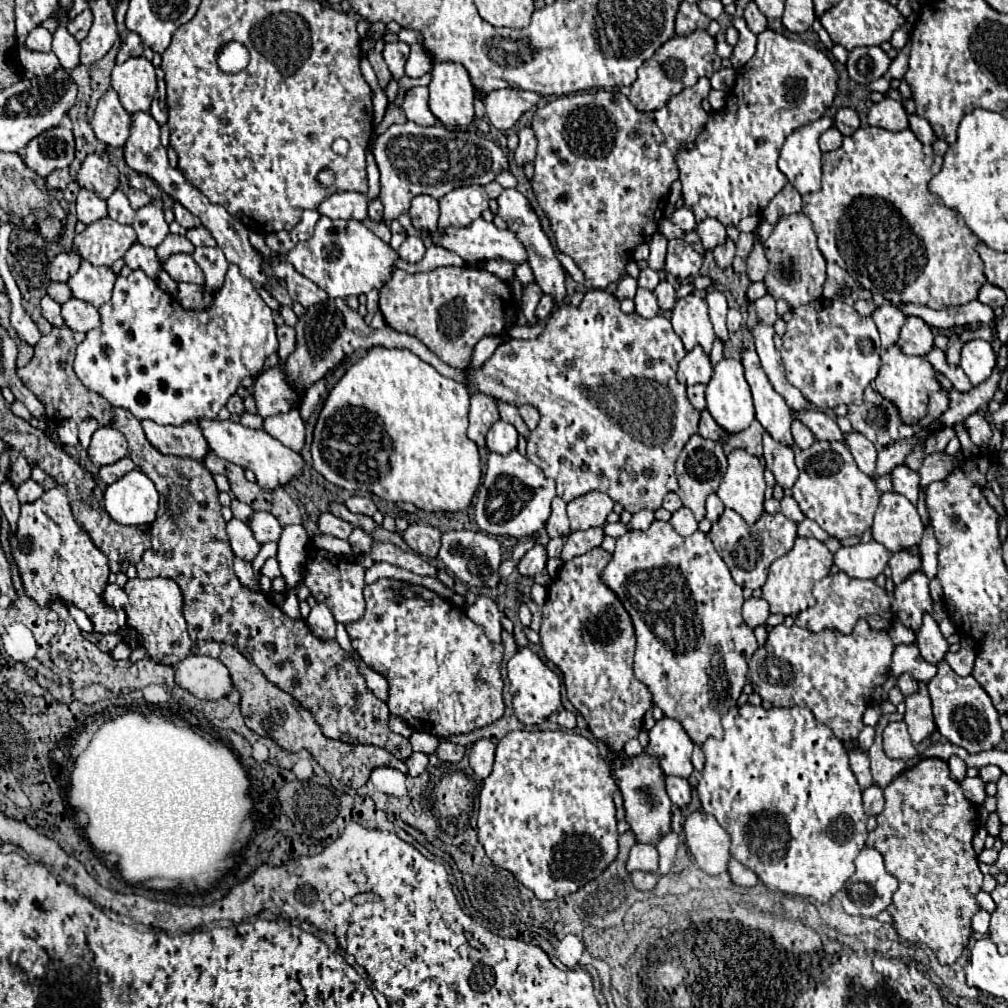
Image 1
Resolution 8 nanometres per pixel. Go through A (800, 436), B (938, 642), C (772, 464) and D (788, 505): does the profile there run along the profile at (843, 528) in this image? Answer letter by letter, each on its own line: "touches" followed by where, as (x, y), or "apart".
A: touches (806, 447)
B: apart
C: touches (797, 469)
D: touches (799, 506)

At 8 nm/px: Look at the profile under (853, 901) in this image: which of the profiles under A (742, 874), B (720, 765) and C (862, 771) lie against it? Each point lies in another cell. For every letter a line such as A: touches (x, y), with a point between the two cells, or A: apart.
A: apart
B: touches (854, 864)
C: apart

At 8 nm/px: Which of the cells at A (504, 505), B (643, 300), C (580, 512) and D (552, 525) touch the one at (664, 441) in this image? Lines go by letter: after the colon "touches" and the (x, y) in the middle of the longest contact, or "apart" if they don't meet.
A: touches (543, 472)
B: touches (646, 317)
C: touches (591, 491)
D: touches (561, 498)

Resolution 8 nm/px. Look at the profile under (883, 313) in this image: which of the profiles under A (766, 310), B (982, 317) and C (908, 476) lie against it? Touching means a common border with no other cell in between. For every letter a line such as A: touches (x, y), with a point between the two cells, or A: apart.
A: apart
B: touches (902, 311)
C: apart

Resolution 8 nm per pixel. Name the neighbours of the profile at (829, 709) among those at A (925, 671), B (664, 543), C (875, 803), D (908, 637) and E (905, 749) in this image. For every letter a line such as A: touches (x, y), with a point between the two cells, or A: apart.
A: touches (889, 662)
B: touches (746, 663)
C: apart
D: touches (890, 638)
E: apart

